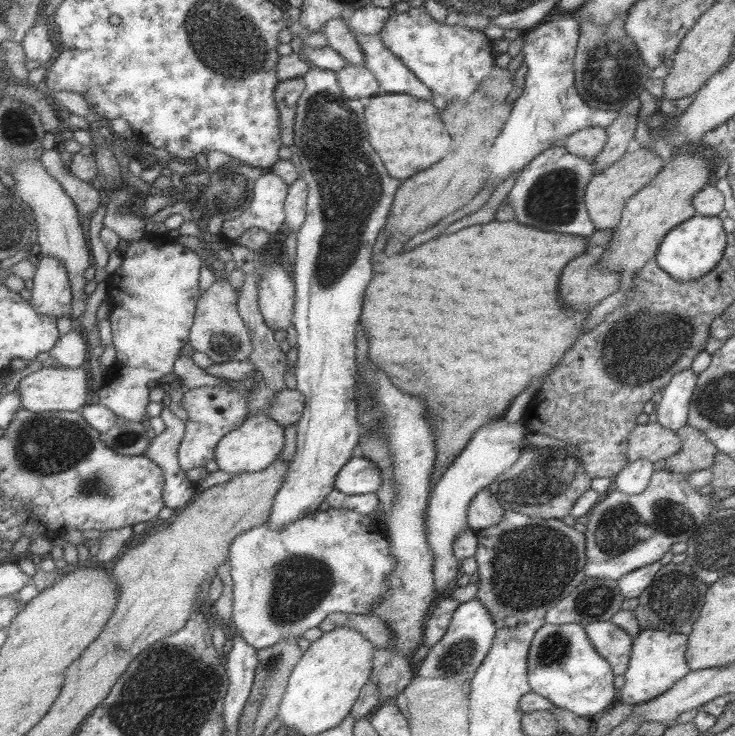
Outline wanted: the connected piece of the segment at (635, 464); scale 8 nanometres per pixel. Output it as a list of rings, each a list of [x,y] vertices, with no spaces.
[[[645,458],[628,461],[612,478],[613,487],[625,495],[639,494],[647,485],[653,472],[653,463]]]

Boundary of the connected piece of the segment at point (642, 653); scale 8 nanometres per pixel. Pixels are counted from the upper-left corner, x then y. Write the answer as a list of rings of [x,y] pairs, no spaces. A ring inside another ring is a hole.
[[[641,629],[641,632],[632,638],[628,667],[623,674],[624,684],[617,693],[617,700],[623,704],[635,704],[637,706],[672,688],[677,680],[690,671],[686,650],[687,636],[685,634]]]

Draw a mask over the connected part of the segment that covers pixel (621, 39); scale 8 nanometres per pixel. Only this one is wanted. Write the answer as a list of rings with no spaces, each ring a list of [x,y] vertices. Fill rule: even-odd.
[[[583,13],[571,15],[579,23],[573,58],[577,94],[591,109],[619,111],[621,105],[637,98],[643,91],[652,70],[647,68],[632,38],[626,33],[623,17],[613,17],[603,26],[593,24]]]

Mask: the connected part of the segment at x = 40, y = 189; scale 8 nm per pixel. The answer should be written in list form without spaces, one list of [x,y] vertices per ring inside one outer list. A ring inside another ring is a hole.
[[[39,160],[17,163],[9,172],[9,176],[15,179],[11,192],[24,204],[27,204],[33,217],[35,217],[35,227],[37,228],[35,240],[39,245],[40,255],[51,256],[65,267],[72,294],[69,315],[73,320],[79,321],[85,310],[88,297],[83,292],[86,285],[83,271],[92,264],[91,256],[89,256],[89,248],[85,242],[85,234],[83,234],[80,226],[80,216],[78,216],[73,201],[63,192],[60,182],[57,182],[55,177],[51,176],[42,166]]]

